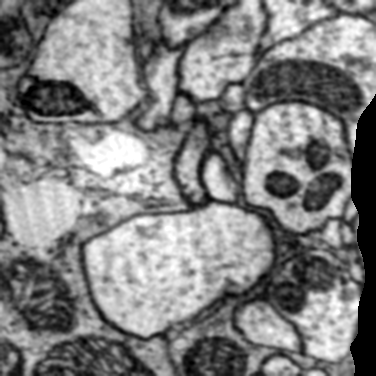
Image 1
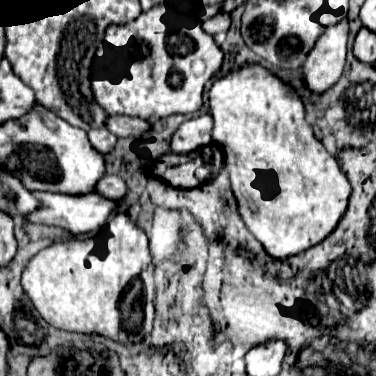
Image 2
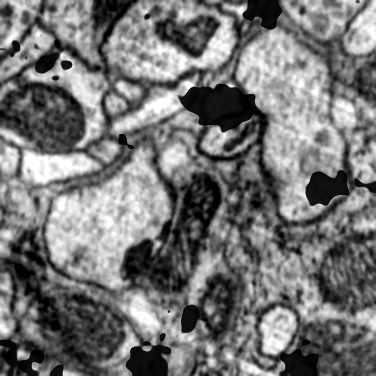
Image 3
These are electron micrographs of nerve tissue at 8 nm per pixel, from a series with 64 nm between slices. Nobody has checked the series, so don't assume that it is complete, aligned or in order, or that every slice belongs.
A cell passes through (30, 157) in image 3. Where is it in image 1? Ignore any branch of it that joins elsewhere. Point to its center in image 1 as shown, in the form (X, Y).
(159, 72)

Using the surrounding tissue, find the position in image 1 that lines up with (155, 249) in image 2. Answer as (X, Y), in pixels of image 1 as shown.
(117, 133)

